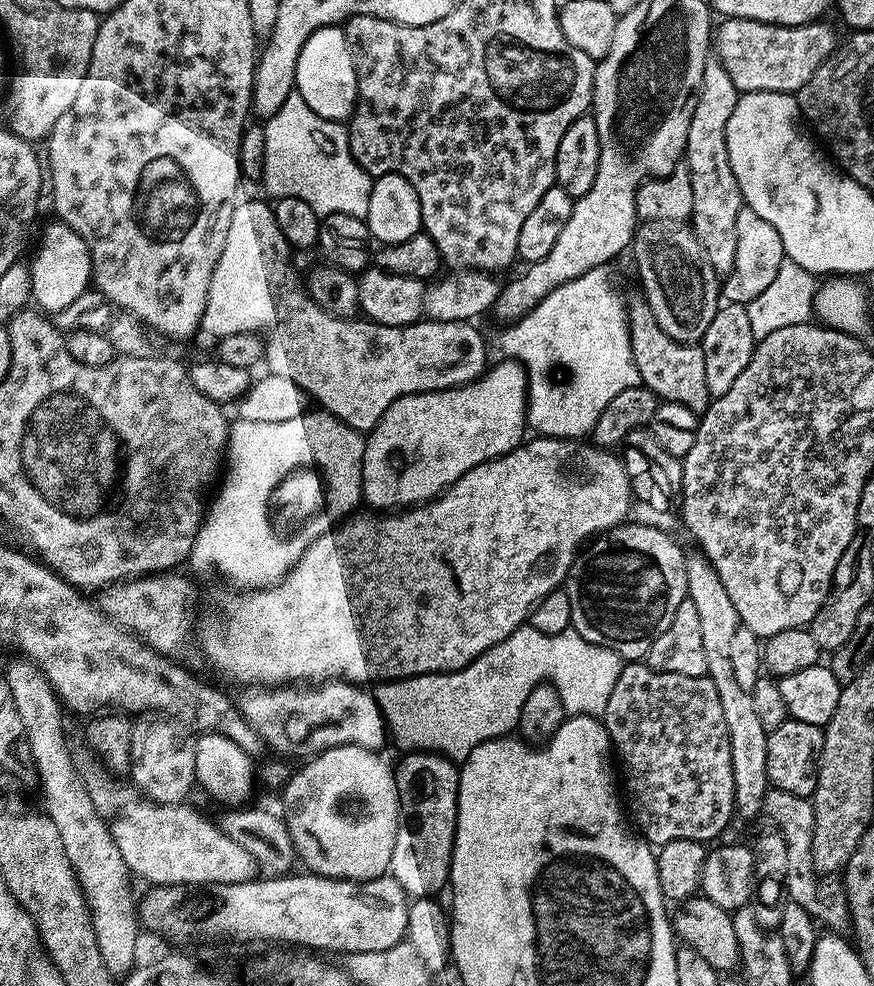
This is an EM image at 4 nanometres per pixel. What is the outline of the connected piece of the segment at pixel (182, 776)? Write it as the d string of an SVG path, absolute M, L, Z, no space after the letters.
M140 718L132 725L131 783L154 804L183 804L189 799L187 796L192 788L197 787L195 751L184 745L183 738L176 731L177 725L168 718Z

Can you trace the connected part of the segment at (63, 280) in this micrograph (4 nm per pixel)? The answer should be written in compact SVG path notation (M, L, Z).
M55 223L41 234L40 249L36 252L36 258L30 262L34 277L32 300L37 309L48 314L63 312L79 296L85 295L92 284L92 259L88 254L88 247L69 224Z

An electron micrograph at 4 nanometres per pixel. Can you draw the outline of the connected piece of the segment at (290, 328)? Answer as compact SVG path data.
M267 199L264 200L244 200L237 203L234 214L230 218L230 230L226 230L226 246L222 246L222 258L218 258L218 266L214 266L214 274L210 278L210 294L208 295L208 305L204 311L204 318L201 324L203 331L209 332L213 338L219 338L226 334L238 334L239 332L258 332L266 334L264 341L264 360L268 364L267 371L273 376L290 378L304 388L304 391L320 399L319 404L323 411L330 412L339 420L343 420L350 427L367 434L372 431L374 425L386 414L386 410L398 398L409 396L415 392L433 392L439 388L457 388L459 384L469 384L472 380L478 380L484 375L488 360L488 348L484 345L484 336L475 327L475 323L467 320L455 320L454 322L442 322L441 320L430 320L421 318L415 324L408 324L405 328L395 328L385 324L374 324L367 318L341 318L331 316L324 312L312 301L308 294L305 281L296 277L296 268L292 265L293 253L290 251L288 239L282 234L282 230L276 221L276 214L273 205Z

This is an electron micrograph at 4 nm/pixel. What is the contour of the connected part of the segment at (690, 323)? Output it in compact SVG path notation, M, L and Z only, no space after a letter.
M645 220L636 229L630 252L636 255L636 268L644 287L642 296L658 326L670 338L684 344L700 344L722 303L722 288L696 233L682 220Z

